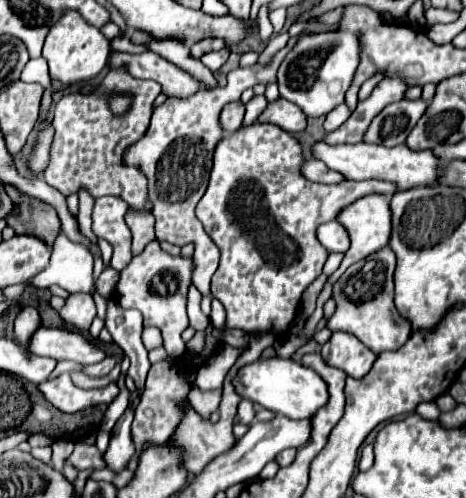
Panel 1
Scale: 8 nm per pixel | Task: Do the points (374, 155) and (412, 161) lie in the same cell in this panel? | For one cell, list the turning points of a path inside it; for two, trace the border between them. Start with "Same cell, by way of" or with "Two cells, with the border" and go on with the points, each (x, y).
Same cell, by way of (393, 156)

